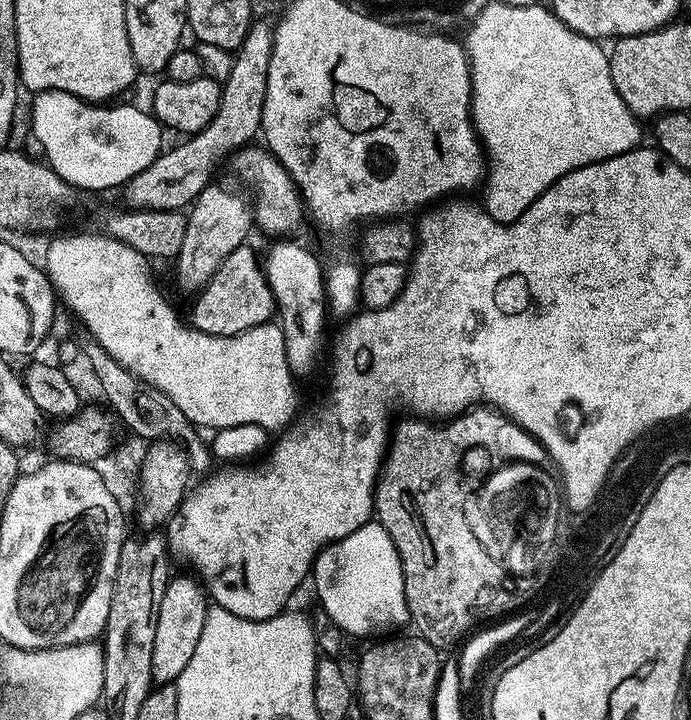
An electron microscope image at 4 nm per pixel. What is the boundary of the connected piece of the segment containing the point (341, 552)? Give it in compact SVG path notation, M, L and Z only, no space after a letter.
M377 520L368 521L353 534L328 544L316 556L313 582L321 609L330 615L345 635L358 638L386 636L408 626L411 621L401 556L390 534Z

